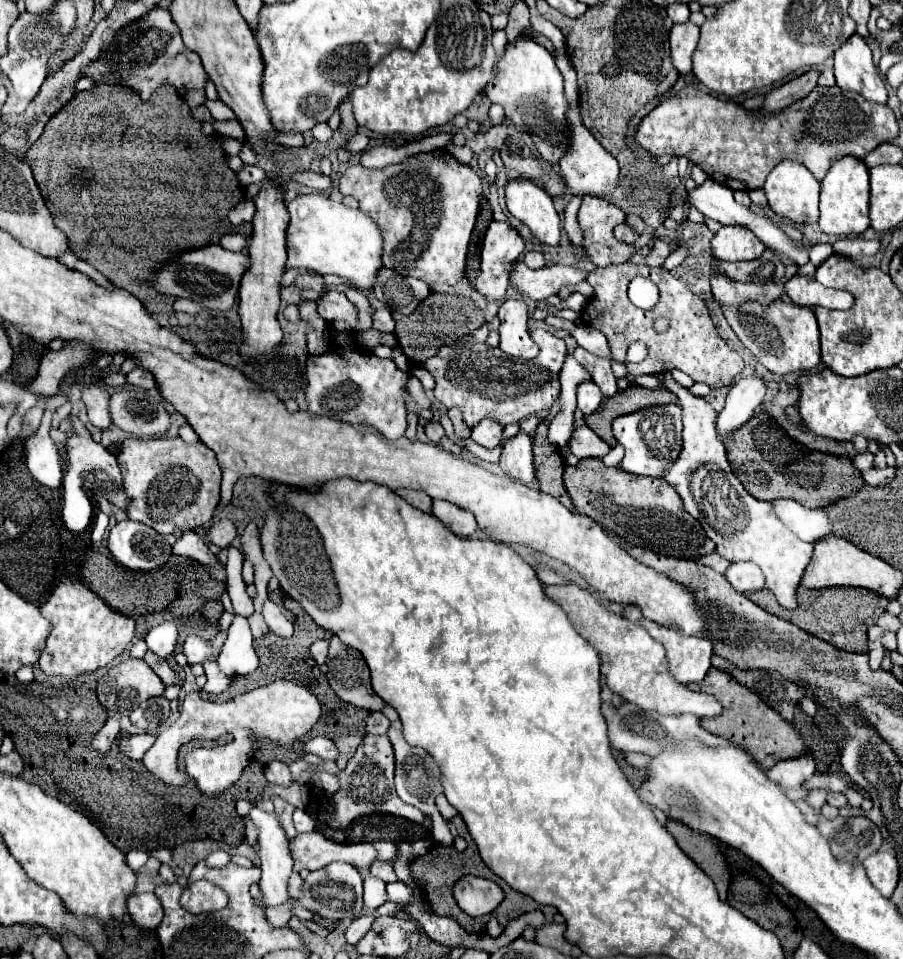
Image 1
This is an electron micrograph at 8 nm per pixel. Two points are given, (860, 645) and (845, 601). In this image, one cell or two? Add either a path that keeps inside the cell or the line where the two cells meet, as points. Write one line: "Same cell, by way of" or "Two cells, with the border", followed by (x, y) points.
Same cell, by way of (858, 638)

